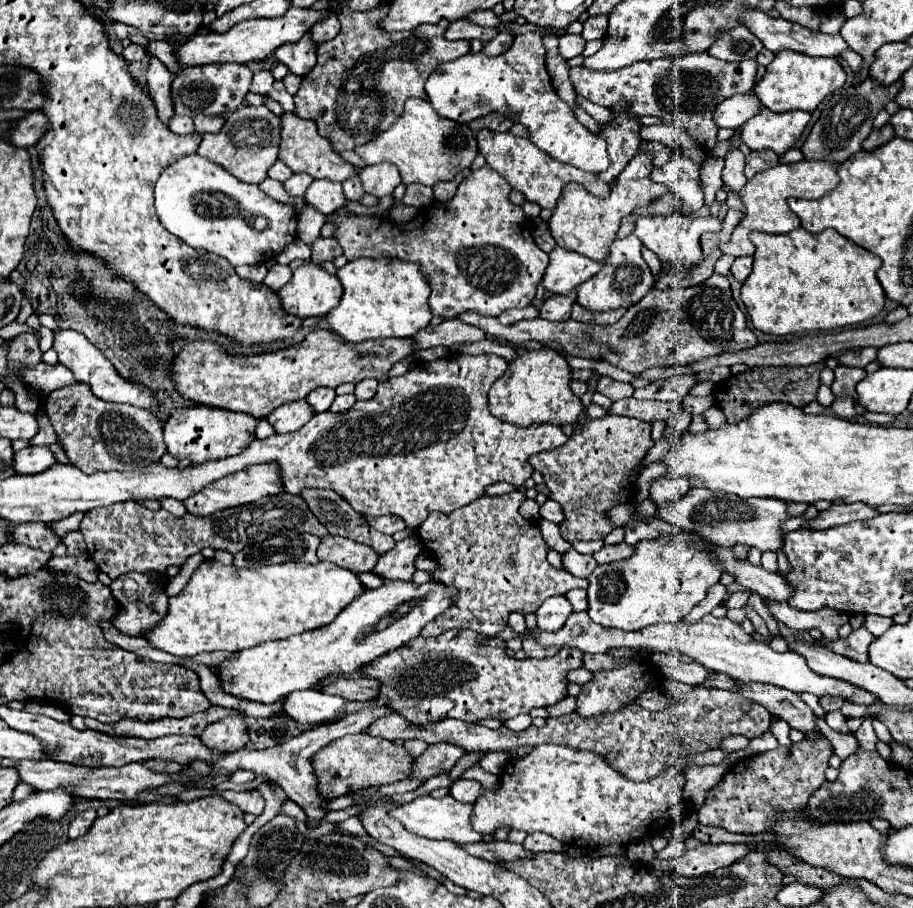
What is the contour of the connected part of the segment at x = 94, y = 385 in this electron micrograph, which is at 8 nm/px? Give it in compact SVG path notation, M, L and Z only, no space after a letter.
M55 329L55 337L53 337L53 349L59 353L59 363L63 363L65 367L69 367L75 375L77 381L85 381L91 385L91 391L111 403L129 403L135 407L143 407L149 409L151 405L155 405L157 401L151 397L151 391L147 387L143 387L141 383L129 383L125 379L121 379L117 375L117 371L113 369L113 365L101 355L101 351L81 333L77 331L65 331L65 329Z

